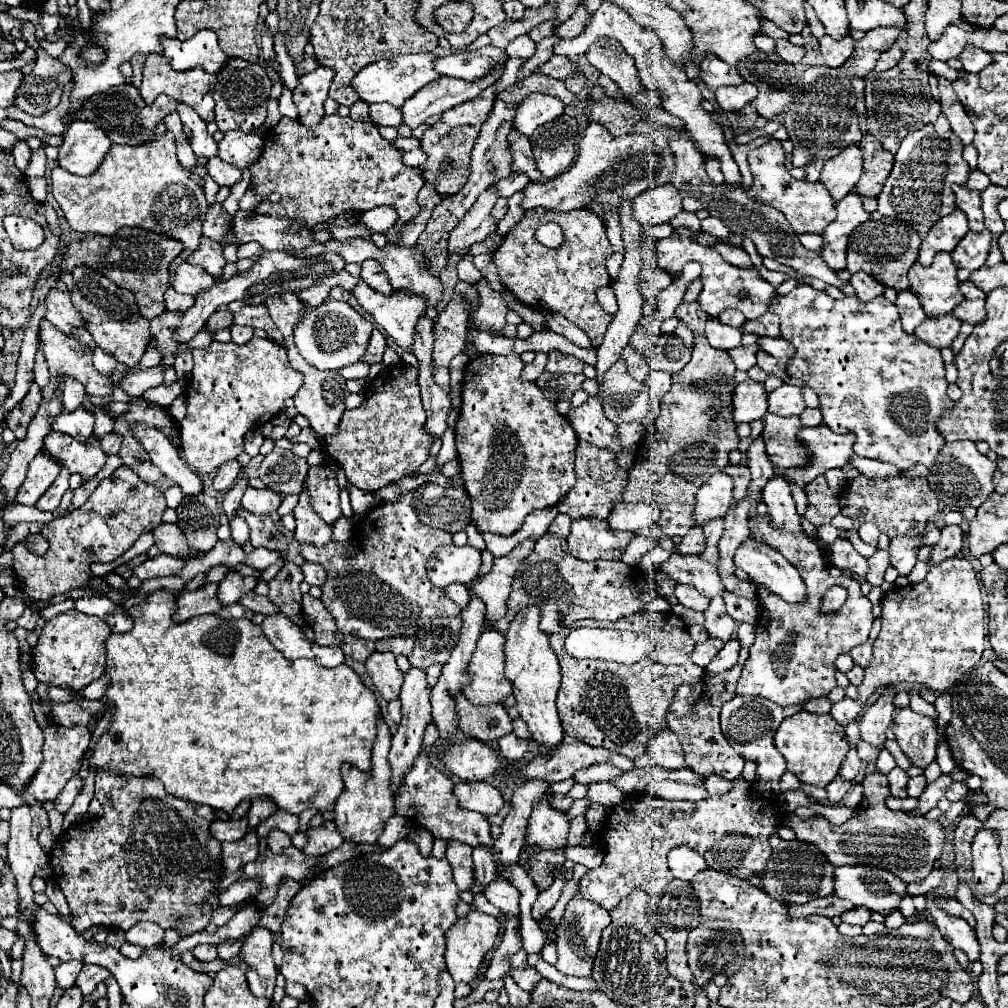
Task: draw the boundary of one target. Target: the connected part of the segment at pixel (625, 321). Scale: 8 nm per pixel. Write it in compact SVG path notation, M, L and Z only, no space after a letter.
M624 200L622 202L622 208L620 208L620 224L624 226L622 228L622 240L624 240L624 246L626 246L626 254L624 254L624 266L620 270L620 278L618 282L614 282L614 294L618 298L618 312L612 320L612 324L608 326L606 330L606 336L604 336L604 342L602 346L598 348L598 364L596 364L596 370L598 370L598 382L602 380L602 374L618 360L620 356L620 350L628 344L632 332L634 332L634 326L638 322L638 318L642 316L642 296L640 296L640 290L638 290L638 280L640 280L640 268L642 268L642 256L640 256L640 248L638 248L638 236L642 234L644 226L638 224L632 216L632 202L630 200Z

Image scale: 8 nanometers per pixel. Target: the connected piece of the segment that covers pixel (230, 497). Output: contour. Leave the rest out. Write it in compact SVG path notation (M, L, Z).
M244 477L225 494L222 505L230 521L235 517L236 510L240 507L242 496L248 486L249 480Z

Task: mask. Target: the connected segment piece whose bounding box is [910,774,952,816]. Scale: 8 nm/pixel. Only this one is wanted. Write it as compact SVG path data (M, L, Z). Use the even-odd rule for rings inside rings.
M942 774L936 782L928 784L928 786L924 788L924 792L920 794L920 798L918 798L918 806L916 806L910 814L912 814L912 816L924 816L928 810L936 808L938 800L946 794L946 788L948 788L950 784L952 784L952 780L950 780L948 774Z

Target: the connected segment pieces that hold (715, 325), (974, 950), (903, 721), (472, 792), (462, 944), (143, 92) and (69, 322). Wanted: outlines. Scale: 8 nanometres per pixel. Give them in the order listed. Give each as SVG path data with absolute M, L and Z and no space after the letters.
M710 316L706 322L706 338L710 342L712 348L718 350L732 350L736 346L740 346L742 340L742 332L734 330L732 326L726 326L718 320L718 316Z
M928 896L928 910L940 934L952 944L952 948L960 948L962 952L966 952L970 962L976 962L980 958L980 946L968 922L964 922L962 918L952 918L948 914L942 914L942 898Z
M900 708L892 730L912 766L926 768L936 758L936 722L932 718L920 716L912 708Z
M462 782L454 786L454 796L464 810L480 812L484 816L496 814L504 806L502 794L488 782Z
M470 910L464 918L458 918L458 922L446 932L446 968L454 982L472 982L478 974L478 968L484 960L484 954L490 952L496 944L496 936L500 930L500 922L496 916Z
M148 54L146 56L146 64L144 64L144 82L140 86L140 96L144 98L146 104L152 104L158 94L166 94L166 96L170 96L174 100L180 100L180 102L188 104L190 108L194 108L200 114L202 120L210 122L210 120L214 120L214 100L212 100L212 94L216 82L217 77L212 74L206 74L202 68L192 68L192 70L176 72L166 58L162 58L158 54Z
M56 288L50 290L46 296L46 320L52 322L56 328L60 328L64 334L74 334L76 328L86 328L86 320L78 312L78 308L72 304L70 294L60 292Z

